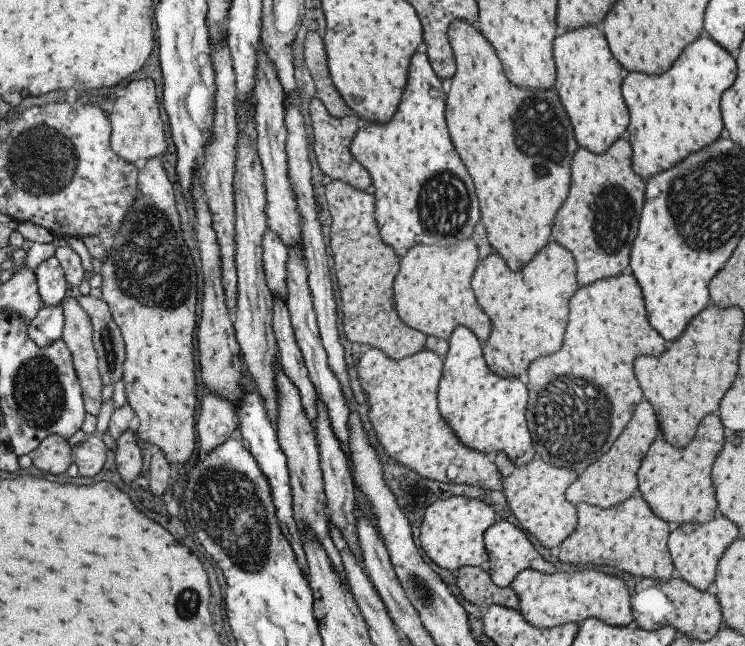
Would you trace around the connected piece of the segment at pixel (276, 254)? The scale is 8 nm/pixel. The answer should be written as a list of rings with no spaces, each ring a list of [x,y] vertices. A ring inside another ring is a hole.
[[[265,231],[261,239],[262,269],[264,270],[265,284],[271,291],[272,298],[285,300],[286,262],[288,250],[281,239],[273,231]]]

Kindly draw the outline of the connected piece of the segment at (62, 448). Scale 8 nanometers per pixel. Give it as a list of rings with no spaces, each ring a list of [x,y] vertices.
[[[50,434],[31,452],[32,464],[43,472],[61,474],[72,462],[69,447],[69,443],[61,435]]]

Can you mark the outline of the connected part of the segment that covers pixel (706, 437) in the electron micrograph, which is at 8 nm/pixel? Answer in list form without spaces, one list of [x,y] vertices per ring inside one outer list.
[[[709,414],[701,420],[695,438],[689,442],[689,446],[681,450],[669,446],[665,440],[655,440],[649,446],[649,452],[637,472],[639,494],[649,504],[651,512],[655,516],[661,516],[661,520],[669,524],[709,522],[715,514],[715,498],[709,470],[721,446],[723,446],[723,428],[715,414]]]

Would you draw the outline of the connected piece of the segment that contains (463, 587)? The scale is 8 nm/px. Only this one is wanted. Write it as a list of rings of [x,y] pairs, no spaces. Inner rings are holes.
[[[461,567],[454,573],[455,584],[459,594],[477,608],[484,610],[491,605],[501,605],[508,609],[518,610],[518,598],[509,587],[495,586],[486,567]]]

